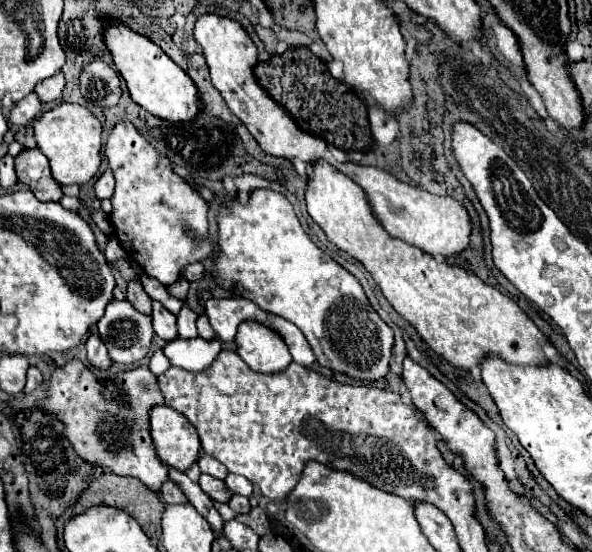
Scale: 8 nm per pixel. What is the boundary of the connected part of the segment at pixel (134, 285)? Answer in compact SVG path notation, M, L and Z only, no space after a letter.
M132 279L128 283L128 289L126 289L126 295L128 295L128 301L142 313L150 315L152 313L152 299L148 297L148 293L144 291L142 283L138 279Z

